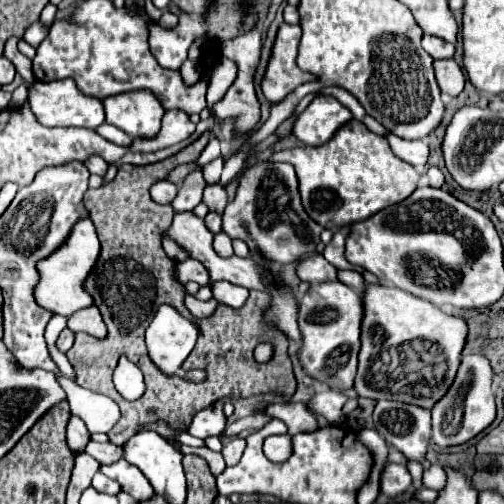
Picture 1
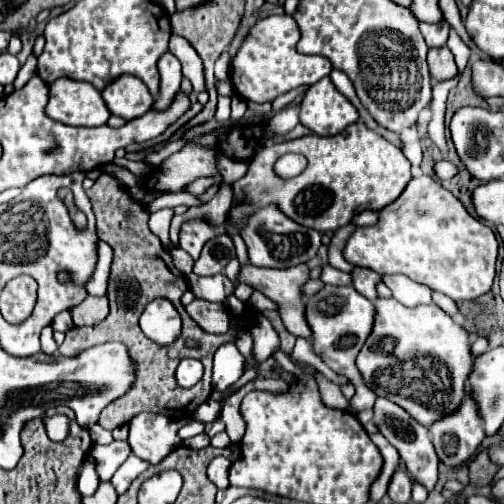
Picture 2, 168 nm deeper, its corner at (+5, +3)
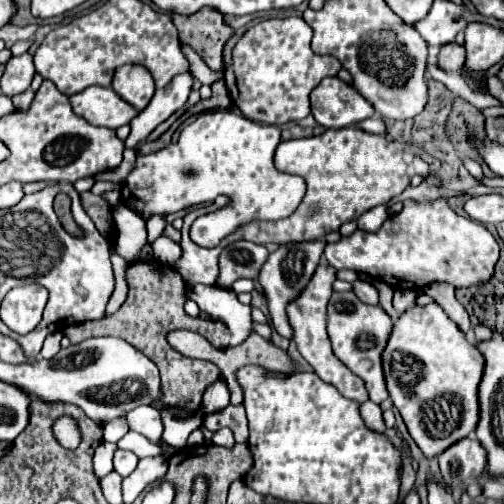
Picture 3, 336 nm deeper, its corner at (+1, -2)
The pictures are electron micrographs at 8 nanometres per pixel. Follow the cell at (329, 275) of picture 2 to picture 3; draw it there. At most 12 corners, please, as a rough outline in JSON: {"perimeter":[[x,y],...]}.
{"perimeter":[[355,280],[353,292],[365,304],[377,304],[377,290],[367,280]]}

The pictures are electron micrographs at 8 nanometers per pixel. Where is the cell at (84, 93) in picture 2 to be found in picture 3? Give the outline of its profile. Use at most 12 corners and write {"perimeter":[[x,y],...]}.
{"perimeter":[[89,86],[69,96],[73,112],[115,130],[137,110],[111,88]]}

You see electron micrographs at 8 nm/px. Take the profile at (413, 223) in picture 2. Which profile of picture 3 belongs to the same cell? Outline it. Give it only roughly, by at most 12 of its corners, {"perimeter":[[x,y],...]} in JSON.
{"perimeter":[[445,198],[327,244],[335,270],[393,288],[471,288],[499,244]]}

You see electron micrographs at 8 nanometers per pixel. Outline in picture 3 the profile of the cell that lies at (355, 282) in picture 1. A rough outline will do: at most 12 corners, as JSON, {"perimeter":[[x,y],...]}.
{"perimeter":[[373,280],[379,292],[379,306],[397,320],[399,312],[391,306],[393,288],[381,280]]}

